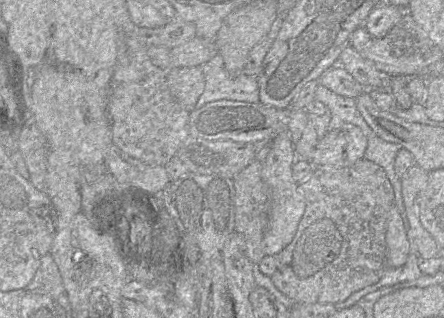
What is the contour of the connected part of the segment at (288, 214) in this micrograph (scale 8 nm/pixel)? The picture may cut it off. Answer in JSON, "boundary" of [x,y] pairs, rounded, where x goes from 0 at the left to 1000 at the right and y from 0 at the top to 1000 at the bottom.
{"boundary":[[[649,399],[635,418],[624,421],[610,447],[613,440],[597,440],[572,453],[577,487],[590,472],[590,459],[604,459],[606,465],[590,535],[590,563],[608,594],[613,616],[604,714],[590,748],[595,808],[626,799],[655,764],[689,654],[685,619],[660,560],[658,522],[662,503],[671,503],[671,491],[664,487],[662,443]]]}

